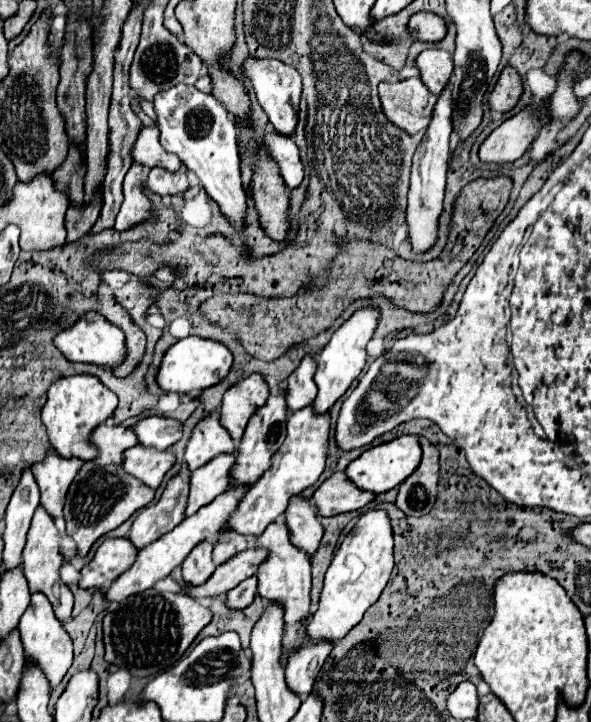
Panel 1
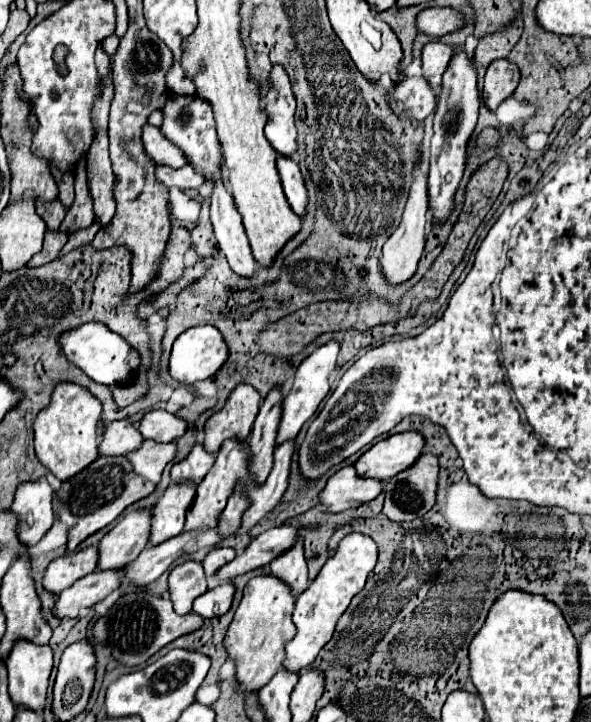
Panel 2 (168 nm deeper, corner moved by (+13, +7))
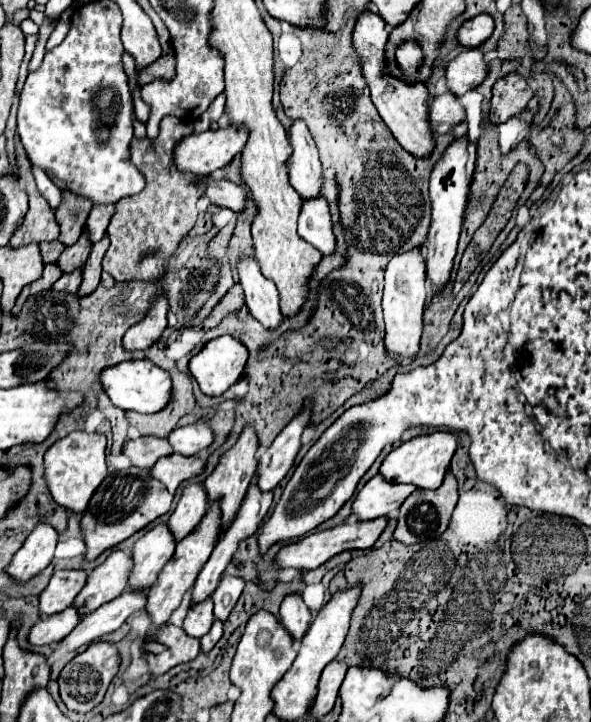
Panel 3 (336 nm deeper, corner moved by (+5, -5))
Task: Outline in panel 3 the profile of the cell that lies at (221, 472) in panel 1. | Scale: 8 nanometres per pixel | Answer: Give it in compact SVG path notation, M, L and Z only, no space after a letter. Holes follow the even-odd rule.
M166 523L152 527L134 545L134 569L130 573L130 587L150 587L156 583L160 569L172 559L176 539Z

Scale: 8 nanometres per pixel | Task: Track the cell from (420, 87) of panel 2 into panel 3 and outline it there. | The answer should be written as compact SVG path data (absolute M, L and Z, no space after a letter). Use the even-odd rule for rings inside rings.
M444 93L434 97L430 103L430 113L428 113L428 123L430 129L436 133L448 133L452 127L462 123L466 119L462 105L456 101L452 93Z

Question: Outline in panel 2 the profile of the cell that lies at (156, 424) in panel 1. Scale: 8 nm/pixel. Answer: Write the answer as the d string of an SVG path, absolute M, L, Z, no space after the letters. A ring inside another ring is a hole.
M150 411L140 421L138 429L146 439L154 439L160 443L172 443L186 433L188 421L168 411Z

